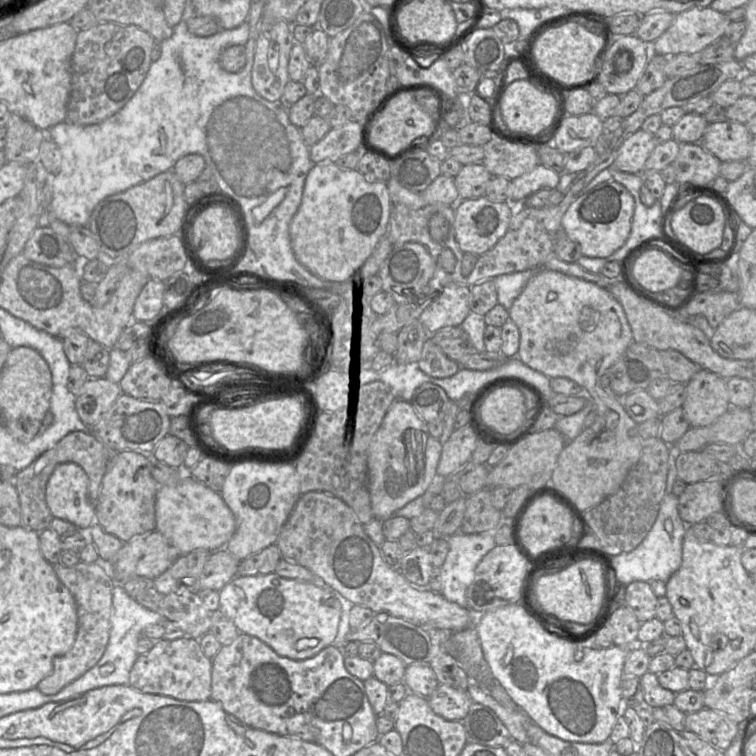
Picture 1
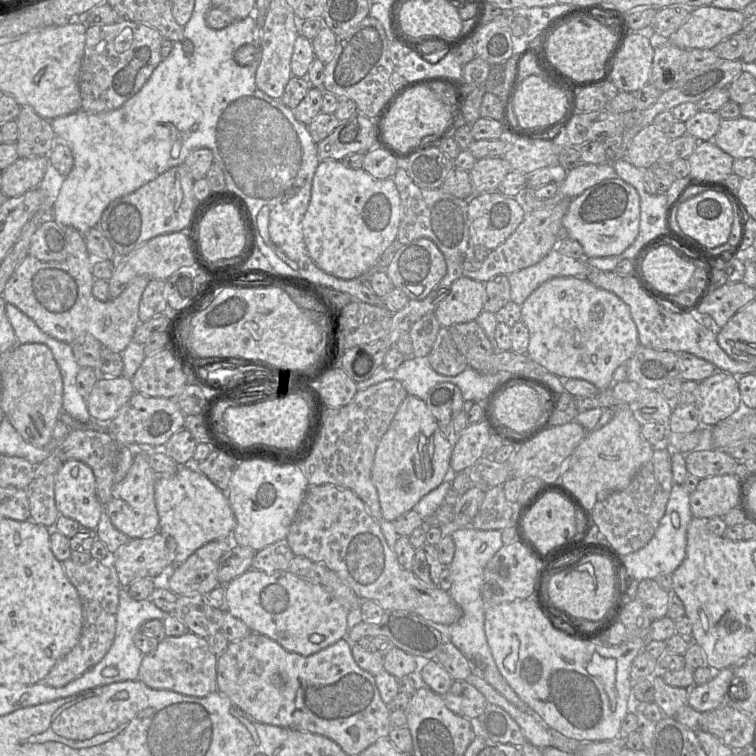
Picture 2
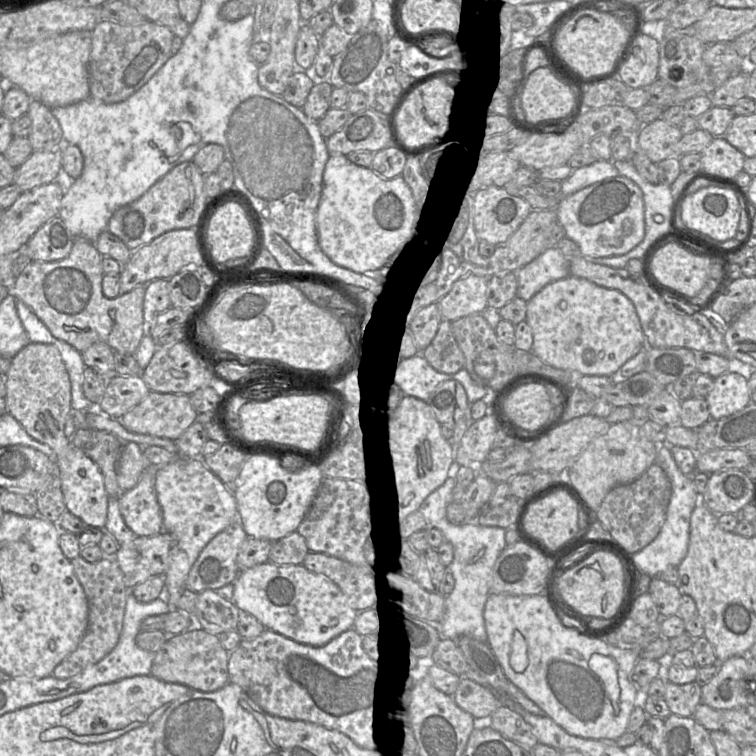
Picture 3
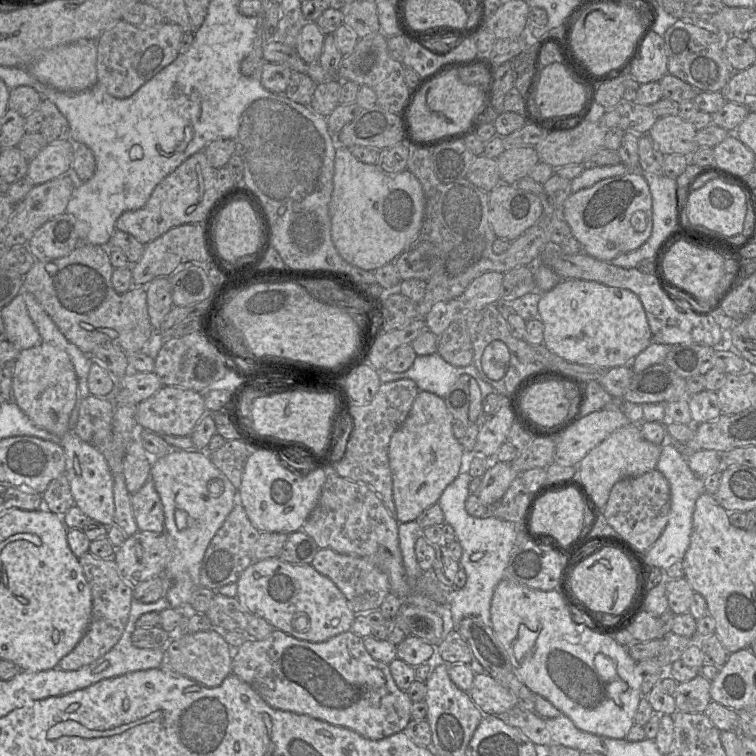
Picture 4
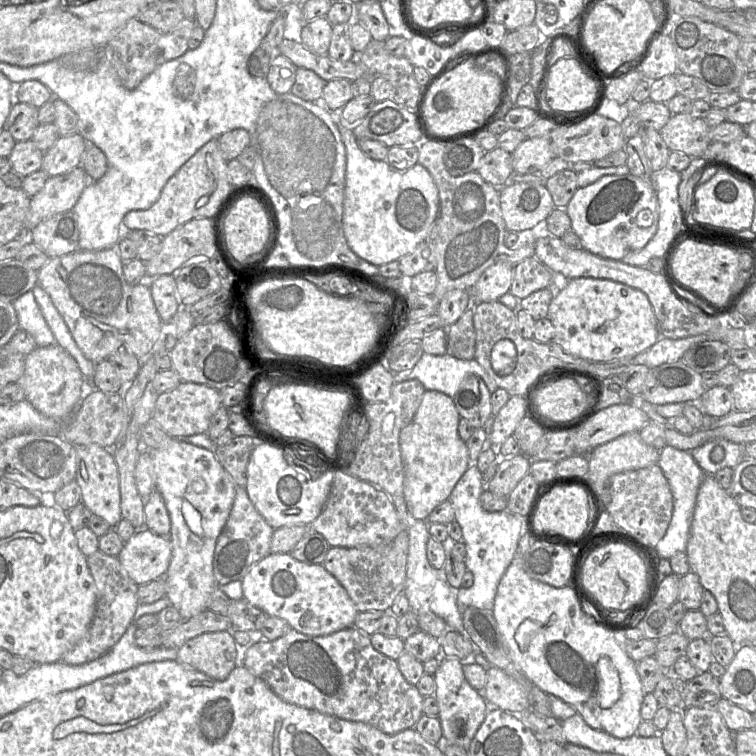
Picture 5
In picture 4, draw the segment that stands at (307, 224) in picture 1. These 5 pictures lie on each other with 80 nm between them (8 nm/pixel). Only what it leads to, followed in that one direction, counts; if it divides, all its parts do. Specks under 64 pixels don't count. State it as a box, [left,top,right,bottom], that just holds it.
[330,142,425,271]

